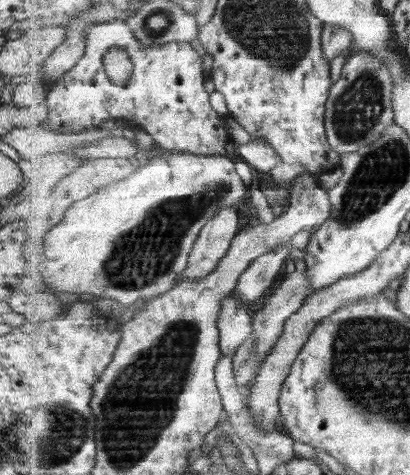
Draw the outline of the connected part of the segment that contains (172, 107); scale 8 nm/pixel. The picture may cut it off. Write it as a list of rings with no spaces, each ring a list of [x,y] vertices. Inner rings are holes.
[[[120,19],[99,23],[85,33],[88,37],[87,52],[80,58],[78,64],[65,73],[60,79],[50,83],[49,94],[43,106],[48,119],[45,124],[58,134],[68,134],[80,130],[98,128],[101,121],[109,118],[130,119],[140,126],[155,140],[157,146],[164,152],[181,152],[204,156],[225,156],[228,143],[225,119],[222,114],[212,109],[210,94],[206,91],[207,78],[200,53],[190,45],[190,42],[171,41],[165,44],[143,44],[129,27]],[[118,47],[125,50],[134,70],[128,82],[124,85],[112,83],[104,69],[104,55],[108,49]]]

